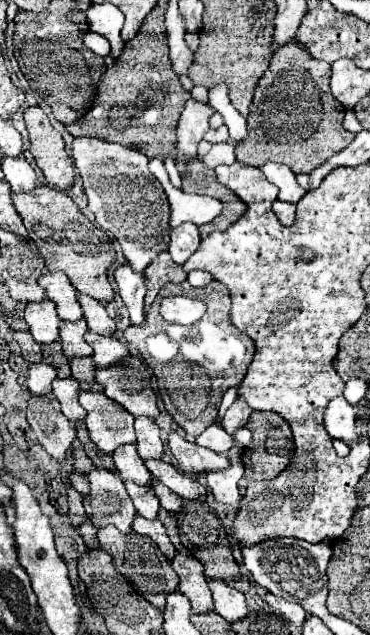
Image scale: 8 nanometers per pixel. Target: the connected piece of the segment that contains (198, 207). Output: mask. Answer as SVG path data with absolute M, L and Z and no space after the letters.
M151 160L149 162L149 170L153 172L153 176L161 182L169 206L171 206L171 216L169 216L169 228L177 228L183 222L191 222L195 226L207 224L221 214L223 205L219 200L199 194L187 194L179 188L173 188L173 184L169 182L169 176L165 172L163 160Z

